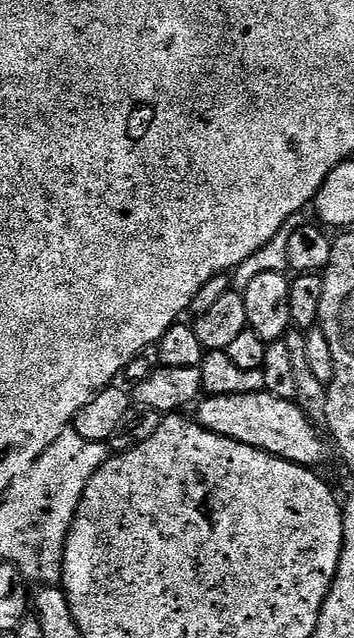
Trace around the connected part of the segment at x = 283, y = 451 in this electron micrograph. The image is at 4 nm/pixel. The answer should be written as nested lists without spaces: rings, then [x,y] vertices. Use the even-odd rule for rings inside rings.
[[[264,391],[255,394],[205,396],[196,405],[195,411],[198,424],[223,438],[243,442],[243,446],[258,448],[261,452],[269,452],[308,469],[325,460],[325,444],[321,441],[321,432],[308,420],[300,403],[283,400]]]

